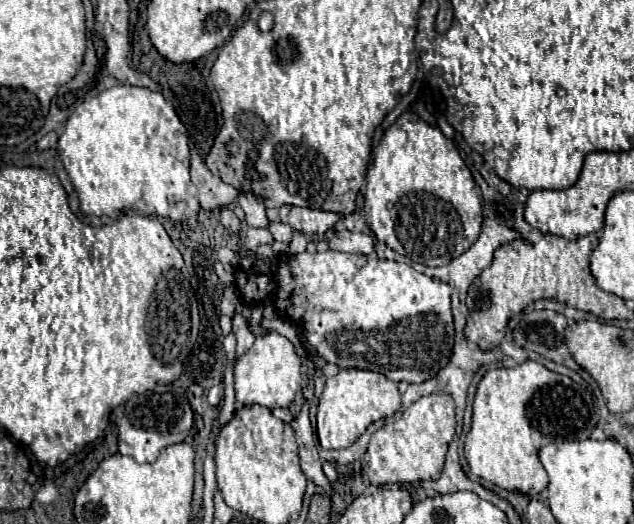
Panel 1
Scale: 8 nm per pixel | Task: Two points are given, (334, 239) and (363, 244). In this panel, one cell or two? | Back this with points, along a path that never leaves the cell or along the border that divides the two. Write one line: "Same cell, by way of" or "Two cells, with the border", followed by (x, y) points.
Same cell, by way of (354, 246)

